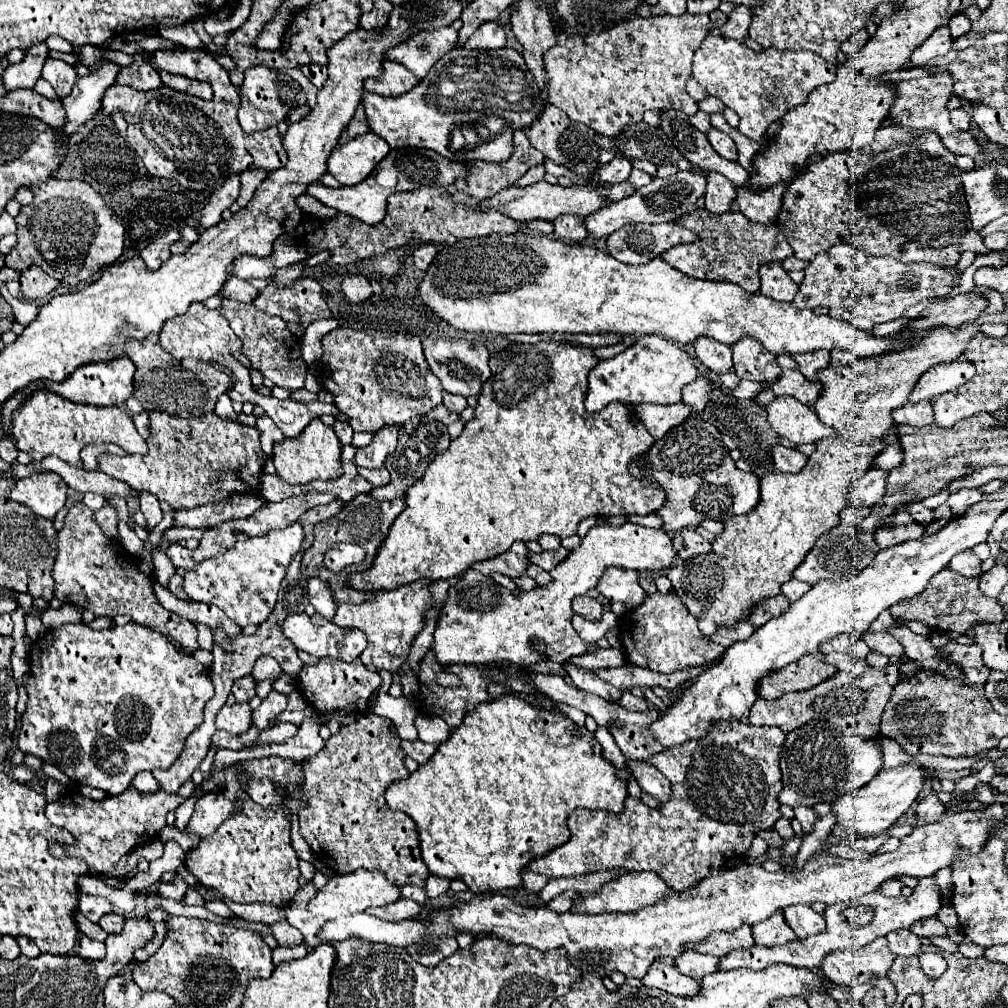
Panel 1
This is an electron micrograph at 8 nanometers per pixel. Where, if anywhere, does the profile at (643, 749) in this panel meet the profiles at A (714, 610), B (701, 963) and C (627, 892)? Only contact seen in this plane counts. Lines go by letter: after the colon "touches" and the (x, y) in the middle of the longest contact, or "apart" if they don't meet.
A: apart
B: apart
C: apart

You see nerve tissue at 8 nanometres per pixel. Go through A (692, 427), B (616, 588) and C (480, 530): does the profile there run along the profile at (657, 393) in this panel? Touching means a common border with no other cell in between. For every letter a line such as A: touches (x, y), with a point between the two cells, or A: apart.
A: apart
B: apart
C: touches (607, 404)

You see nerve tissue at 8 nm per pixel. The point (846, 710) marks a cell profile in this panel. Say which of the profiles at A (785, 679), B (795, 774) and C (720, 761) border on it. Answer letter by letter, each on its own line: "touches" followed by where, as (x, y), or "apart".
A: touches (798, 690)
B: touches (833, 725)
C: touches (768, 725)

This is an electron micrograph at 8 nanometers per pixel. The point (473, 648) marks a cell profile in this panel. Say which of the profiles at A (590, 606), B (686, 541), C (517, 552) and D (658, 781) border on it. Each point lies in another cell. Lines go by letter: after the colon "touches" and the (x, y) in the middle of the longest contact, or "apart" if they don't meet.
A: touches (573, 598)
B: touches (673, 548)
C: touches (479, 571)
D: apart

